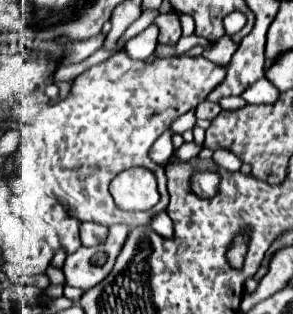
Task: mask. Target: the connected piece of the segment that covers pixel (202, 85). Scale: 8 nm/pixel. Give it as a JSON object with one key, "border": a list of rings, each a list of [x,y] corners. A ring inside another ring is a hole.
{"border":[[[122,50],[110,56],[108,60],[92,66],[74,80],[72,90],[64,100],[58,100],[56,104],[44,108],[30,120],[30,138],[42,148],[38,164],[46,192],[52,192],[56,200],[64,206],[64,210],[82,222],[96,222],[104,226],[126,224],[128,228],[148,226],[150,220],[168,206],[164,166],[150,160],[148,156],[150,146],[156,142],[156,138],[162,132],[170,128],[174,118],[186,114],[192,106],[198,106],[202,100],[206,100],[206,96],[224,80],[224,76],[226,68],[206,60],[204,56],[174,56],[174,58],[144,62],[144,60],[132,60]],[[130,166],[146,166],[156,174],[160,202],[148,212],[122,212],[110,200],[108,192],[110,180],[120,170],[126,170]]]}

